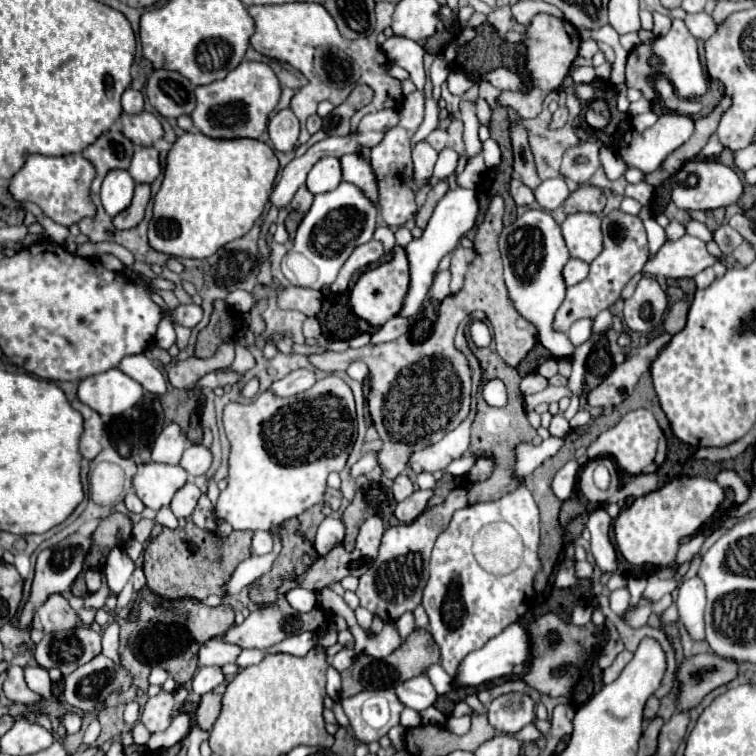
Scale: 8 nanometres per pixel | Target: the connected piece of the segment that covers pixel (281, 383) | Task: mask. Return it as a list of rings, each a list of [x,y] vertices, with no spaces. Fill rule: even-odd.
[[[295,369],[287,377],[275,381],[271,385],[271,389],[279,397],[291,397],[291,395],[305,393],[307,389],[311,389],[311,385],[315,385],[315,381],[317,381],[317,375],[313,369]]]

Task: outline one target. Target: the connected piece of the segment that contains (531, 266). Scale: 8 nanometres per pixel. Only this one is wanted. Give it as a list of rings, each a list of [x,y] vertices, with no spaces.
[[[529,209],[521,217],[515,219],[509,227],[503,227],[499,235],[499,251],[505,267],[505,283],[509,289],[509,297],[513,299],[517,311],[537,325],[541,345],[555,355],[557,359],[567,359],[573,353],[573,345],[565,333],[553,331],[553,315],[563,303],[565,297],[565,281],[563,281],[563,265],[569,261],[569,251],[565,247],[561,227],[555,219],[541,209]]]

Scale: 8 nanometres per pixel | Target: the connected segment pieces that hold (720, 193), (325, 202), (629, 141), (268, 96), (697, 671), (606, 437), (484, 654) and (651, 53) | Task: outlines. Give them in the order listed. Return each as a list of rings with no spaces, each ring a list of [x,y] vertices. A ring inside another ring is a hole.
[[[691,159],[687,161],[685,165],[689,169],[689,173],[695,173],[699,177],[699,183],[695,187],[691,185],[685,185],[681,183],[679,185],[679,173],[673,177],[673,201],[679,209],[687,211],[687,209],[717,209],[717,207],[727,207],[727,205],[733,205],[737,203],[737,199],[741,197],[743,193],[743,181],[741,177],[737,175],[737,171],[733,171],[731,167],[715,161],[715,159]]]
[[[341,181],[335,191],[315,195],[315,201],[309,213],[303,217],[289,251],[289,257],[295,259],[291,261],[293,271],[299,275],[297,285],[309,289],[323,289],[325,285],[331,285],[353,249],[371,241],[377,215],[379,211],[361,195],[355,185],[347,181]]]
[[[665,113],[657,119],[657,123],[645,131],[627,131],[623,135],[623,139],[619,141],[619,157],[625,161],[627,167],[635,167],[643,173],[651,173],[655,169],[659,169],[659,165],[663,163],[663,159],[673,153],[677,147],[681,147],[693,133],[693,119],[687,115],[679,115],[679,113]]]
[[[241,61],[225,79],[195,89],[197,107],[191,113],[197,131],[211,139],[259,139],[267,129],[269,113],[277,107],[281,85],[269,65]]]
[[[715,653],[683,657],[675,669],[675,679],[679,681],[677,711],[689,711],[697,707],[707,693],[733,681],[739,673],[739,665],[741,663]]]
[[[635,409],[635,411],[629,411],[627,415],[623,415],[621,421],[615,427],[601,433],[597,437],[597,441],[593,441],[589,445],[587,455],[591,459],[595,459],[595,457],[613,457],[617,467],[625,473],[631,473],[631,475],[653,473],[665,461],[667,439],[665,439],[661,427],[657,425],[657,421],[655,421],[655,417],[649,409]]]
[[[513,623],[507,629],[503,629],[503,633],[499,633],[495,639],[491,639],[485,647],[471,651],[459,665],[459,673],[455,675],[455,685],[463,685],[463,687],[477,687],[489,681],[495,681],[499,677],[511,675],[511,669],[519,663],[525,663],[529,659],[529,637],[527,631],[519,625]]]
[[[673,19],[671,31],[663,37],[657,37],[651,45],[639,45],[639,47],[631,49],[631,53],[627,57],[625,75],[627,75],[627,87],[639,89],[647,99],[655,97],[655,89],[653,89],[651,81],[657,77],[667,77],[673,83],[675,93],[683,99],[701,97],[707,91],[707,77],[705,77],[701,61],[699,61],[697,40],[689,33],[689,29],[685,29],[685,23],[681,19]]]

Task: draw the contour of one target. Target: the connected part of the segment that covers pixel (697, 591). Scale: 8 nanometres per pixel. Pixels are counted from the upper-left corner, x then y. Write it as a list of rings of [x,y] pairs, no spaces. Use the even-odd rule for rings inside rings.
[[[691,577],[683,581],[677,595],[677,611],[679,621],[685,625],[687,633],[695,641],[705,639],[705,623],[703,623],[703,611],[705,611],[705,585],[699,577]]]

